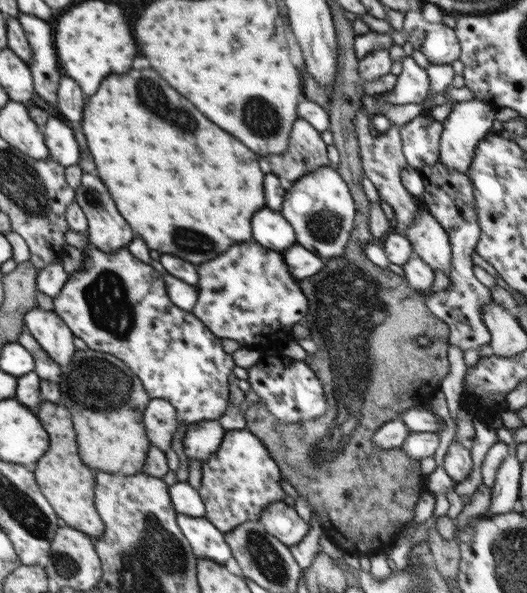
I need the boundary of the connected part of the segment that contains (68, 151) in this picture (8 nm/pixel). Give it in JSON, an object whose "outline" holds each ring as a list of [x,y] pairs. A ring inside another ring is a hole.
{"outline":[[[50,116],[42,130],[47,138],[49,159],[58,162],[61,166],[74,166],[80,160],[80,150],[74,140],[70,126],[66,126],[58,116]]]}

